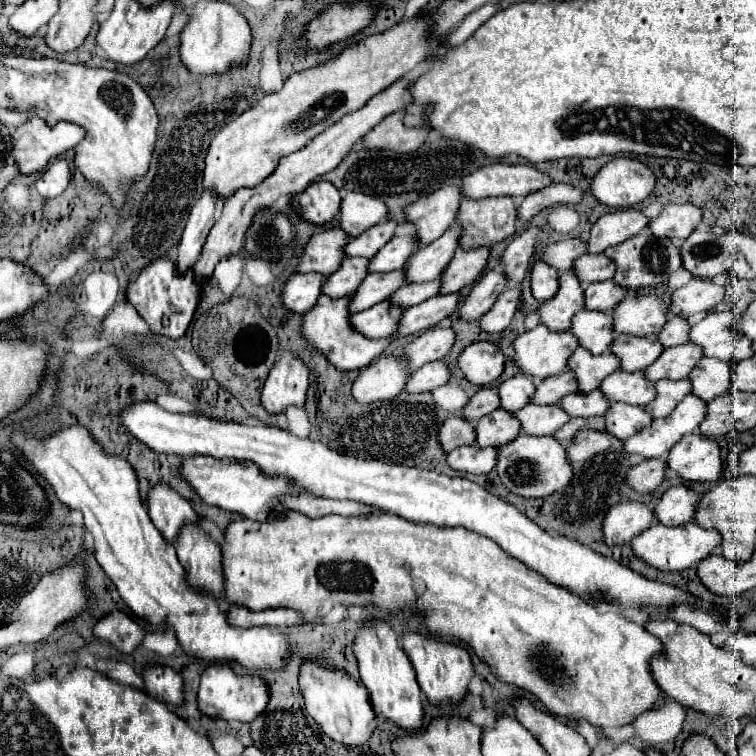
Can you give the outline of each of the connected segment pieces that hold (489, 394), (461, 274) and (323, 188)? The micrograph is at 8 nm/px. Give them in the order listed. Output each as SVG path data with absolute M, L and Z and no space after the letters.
M482 387L478 393L472 395L472 399L466 403L466 407L462 409L462 417L470 423L478 421L480 417L492 413L496 407L496 391L494 389L488 389L488 387Z
M478 247L470 251L458 249L452 257L452 261L446 265L446 269L440 275L440 295L456 293L466 285L472 285L476 277L484 271L486 259L488 259L488 247Z
M312 181L302 193L310 197L310 203L302 205L302 211L300 211L300 207L296 205L296 199L292 199L290 207L304 221L310 221L314 225L324 225L324 223L330 223L332 217L340 211L340 193L328 181Z

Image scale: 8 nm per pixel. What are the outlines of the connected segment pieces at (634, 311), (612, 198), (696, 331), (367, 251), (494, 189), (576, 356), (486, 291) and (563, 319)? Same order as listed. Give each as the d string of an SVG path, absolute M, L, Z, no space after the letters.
M626 295L612 311L612 329L620 335L654 337L668 317L668 307L654 295Z
M636 159L608 161L590 181L590 193L604 205L628 209L644 201L654 189L654 173Z
M732 311L708 313L704 319L690 323L690 341L702 347L704 357L722 361L744 359L752 353L752 341L732 331L732 323L738 323L738 319Z
M382 221L382 223L376 223L372 227L368 227L364 233L360 233L358 237L350 239L344 245L344 255L366 257L366 259L368 259L368 255L376 255L376 251L384 243L388 243L388 239L392 239L394 229L396 229L394 221Z
M492 163L466 175L462 179L460 191L466 199L486 199L500 195L524 197L550 183L550 177L542 171L536 171L532 165Z
M576 349L568 357L568 369L578 381L578 391L590 393L600 385L600 379L608 377L616 369L616 359L612 359L612 353L588 355L584 349Z
M486 271L474 285L472 291L464 297L464 301L460 303L460 319L462 321L476 321L480 319L488 307L492 307L492 303L496 301L496 295L500 295L500 291L504 289L504 273L500 271Z
M566 271L560 273L558 293L552 299L540 303L536 313L550 331L568 331L572 315L580 309L584 309L584 289L580 287L576 275Z

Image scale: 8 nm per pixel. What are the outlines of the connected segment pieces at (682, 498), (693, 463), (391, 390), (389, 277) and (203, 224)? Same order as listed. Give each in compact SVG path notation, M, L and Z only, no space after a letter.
M686 485L670 487L654 507L656 521L668 527L676 527L692 521L692 511L696 511L698 499L700 495L688 489Z
M690 433L670 449L666 467L686 483L716 481L722 471L722 453L714 439Z
M400 355L380 357L356 377L352 383L352 397L362 405L394 399L404 389L408 375L404 363L400 363Z
M392 271L392 273L376 273L376 275L366 275L360 283L360 287L350 295L350 305L348 309L352 313L364 311L392 295L396 287L404 285L404 271Z
M202 191L202 197L192 207L182 241L178 245L178 269L184 273L188 267L192 267L206 243L206 237L216 223L216 203L218 203L216 191Z

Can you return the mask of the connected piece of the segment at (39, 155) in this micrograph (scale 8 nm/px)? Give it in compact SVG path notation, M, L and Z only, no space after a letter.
M30 117L24 125L20 125L14 133L12 133L12 157L14 163L18 165L18 171L22 175L30 175L36 171L42 171L48 161L56 155L60 155L62 151L74 149L76 143L80 143L84 139L84 129L76 127L74 123L58 123L56 127L44 127L44 123L40 123L40 119Z

